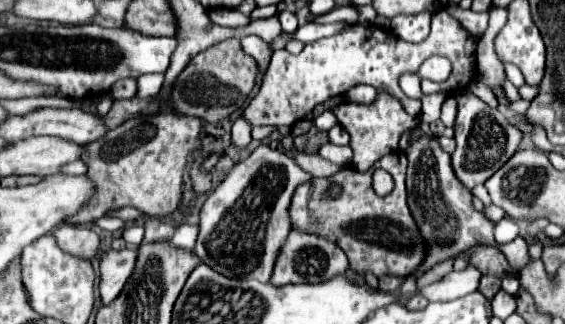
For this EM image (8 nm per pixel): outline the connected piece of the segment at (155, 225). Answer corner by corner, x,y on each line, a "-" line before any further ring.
150,219
144,225
146,233
144,233
144,241
142,243
156,243
156,241
170,241
174,235
174,227
168,221
160,221
160,219

